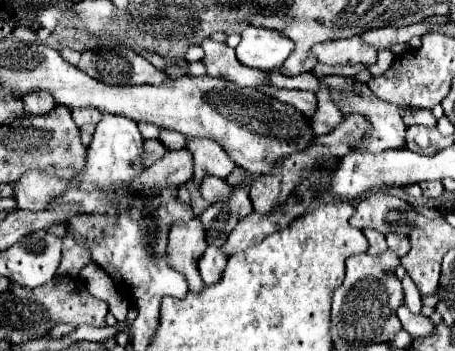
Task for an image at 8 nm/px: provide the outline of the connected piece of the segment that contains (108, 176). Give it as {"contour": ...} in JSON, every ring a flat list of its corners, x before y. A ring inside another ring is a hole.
{"contour":[[105,113,103,119,97,123,97,129,93,133,93,141,87,145,87,163,83,171,79,171,71,183,71,189,63,191,59,197,51,199,51,205,47,207,49,211,65,205,77,205,83,209,85,215,95,215,95,217,115,217,123,211,129,211,131,207,143,209,151,199,157,201,175,201,179,187,151,187,147,193,127,193,127,187,131,181,145,171,145,165,141,163,143,155,143,137,139,133,139,127,135,121,119,115,109,115],[111,195,119,195,117,201,111,201]]}

